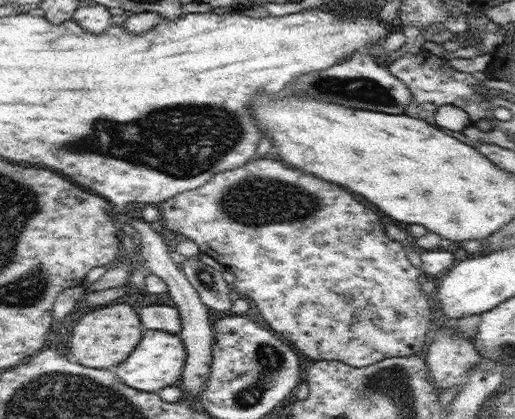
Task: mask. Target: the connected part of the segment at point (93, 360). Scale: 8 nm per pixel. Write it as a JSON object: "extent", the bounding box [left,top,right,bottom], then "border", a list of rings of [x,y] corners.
{"extent":[71,305,141,367],"border":[[[113,305],[113,307],[103,307],[97,311],[91,311],[79,319],[75,325],[73,337],[71,337],[71,353],[75,355],[77,363],[85,367],[111,367],[119,365],[125,361],[131,351],[141,341],[141,325],[139,325],[139,315],[129,307],[129,305]]]}

